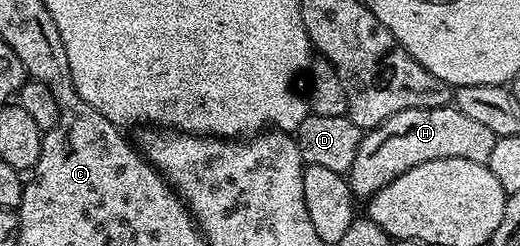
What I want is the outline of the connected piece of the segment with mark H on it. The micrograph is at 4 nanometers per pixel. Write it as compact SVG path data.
M450 105L435 109L400 111L400 115L384 119L384 123L380 123L363 136L348 174L350 189L355 198L368 199L373 193L392 183L392 179L404 175L404 171L420 163L428 163L432 159L472 159L489 162L495 140L489 127L483 127L478 121L464 115L464 111Z

